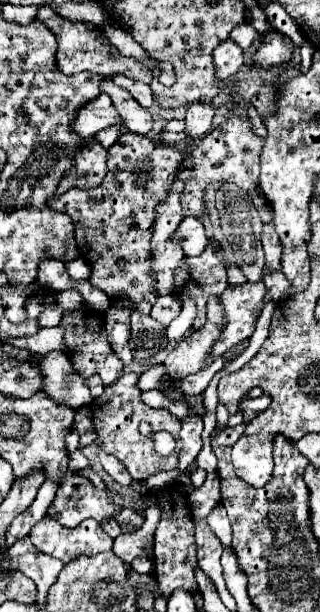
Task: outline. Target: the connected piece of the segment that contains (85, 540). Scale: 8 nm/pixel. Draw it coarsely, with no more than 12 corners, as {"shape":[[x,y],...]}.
{"shape":[[44,516],[30,530],[40,552],[64,564],[112,548],[92,518],[64,528]]}

